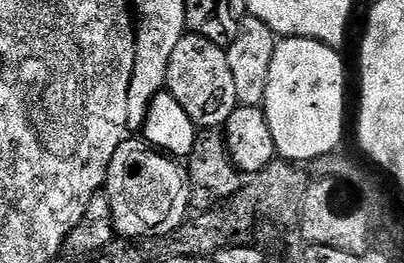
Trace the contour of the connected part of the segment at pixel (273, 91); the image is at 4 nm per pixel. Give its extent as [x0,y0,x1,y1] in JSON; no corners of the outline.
[262,37,348,165]

